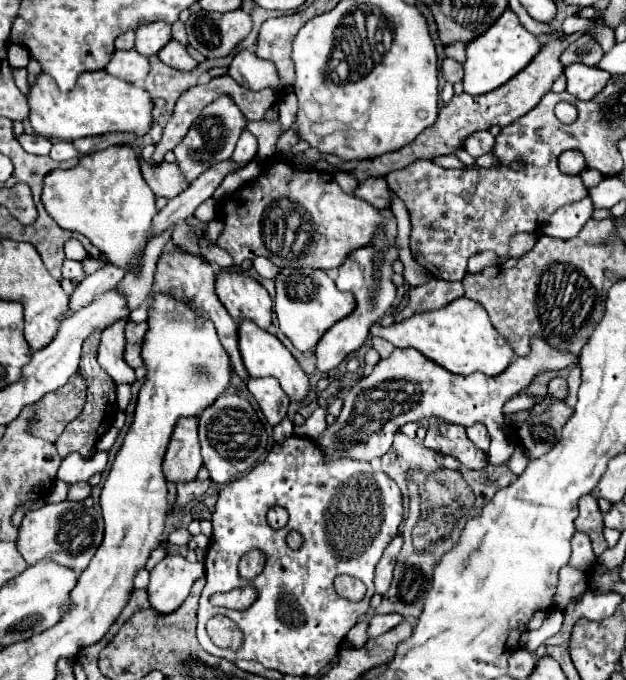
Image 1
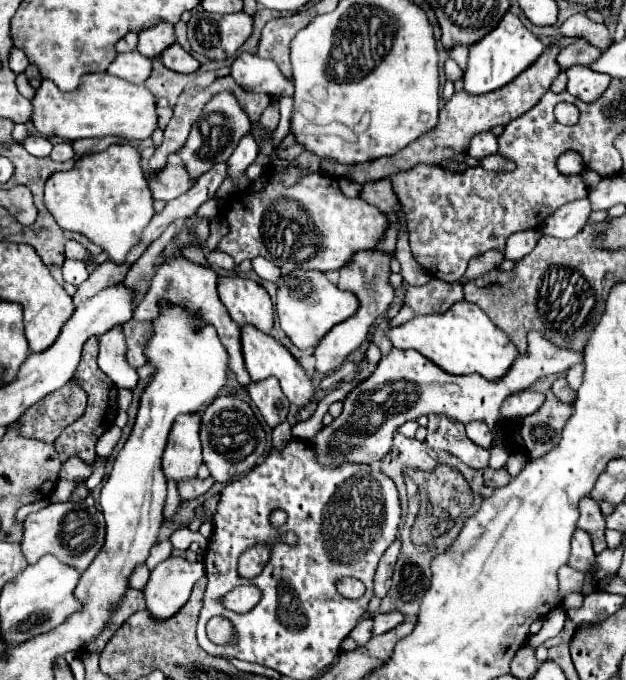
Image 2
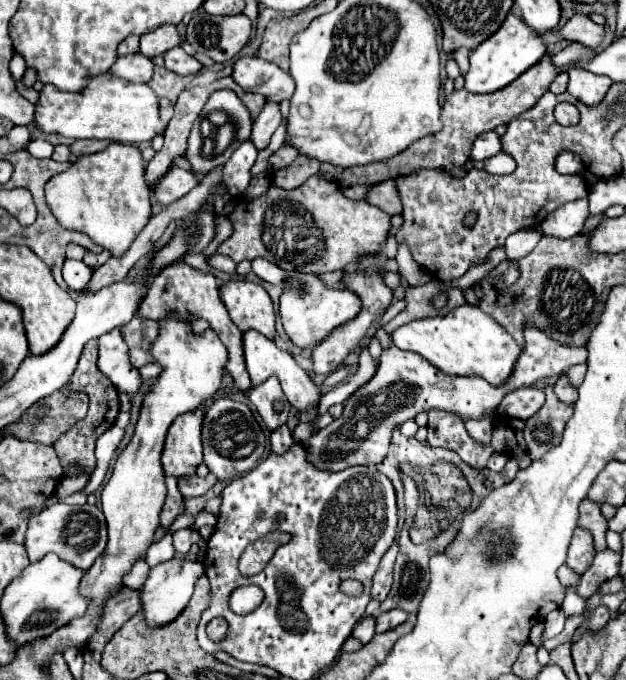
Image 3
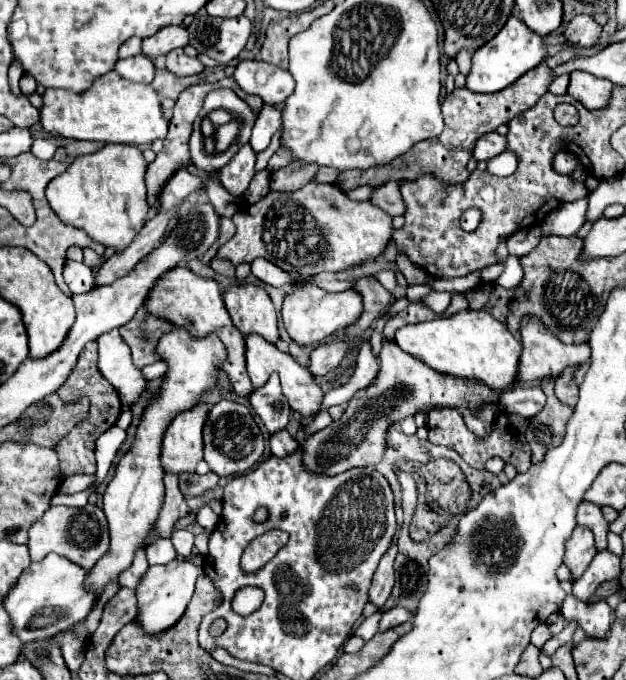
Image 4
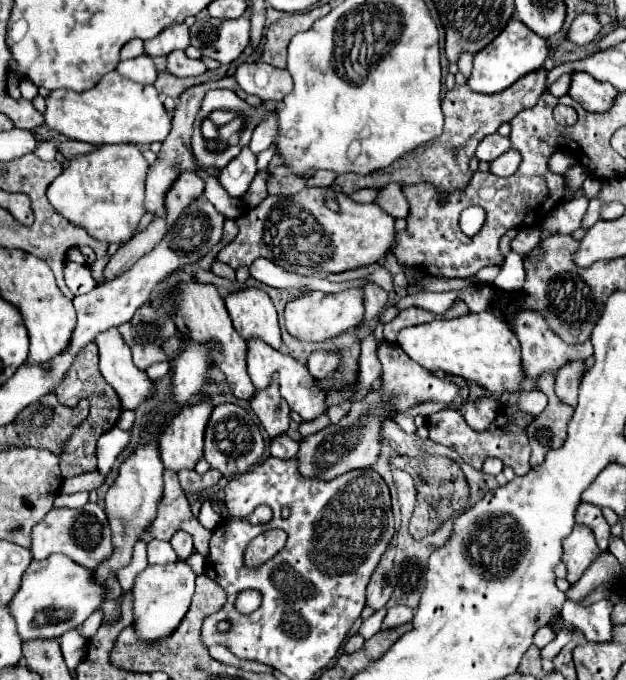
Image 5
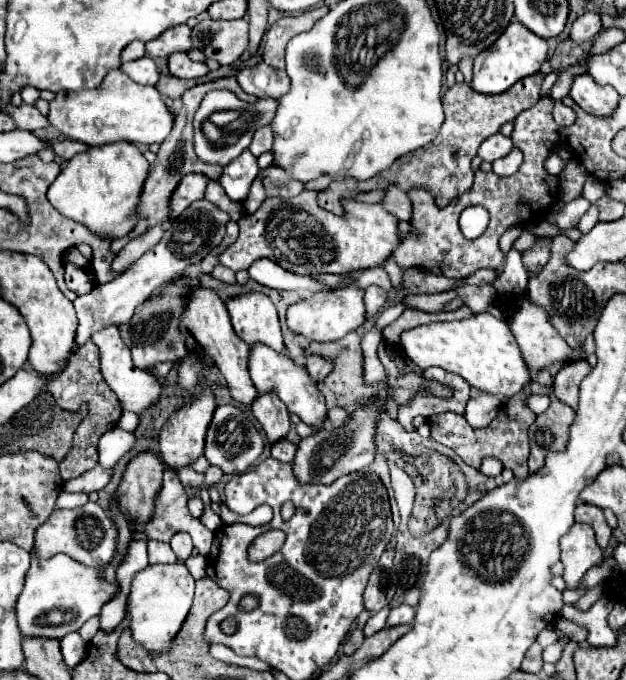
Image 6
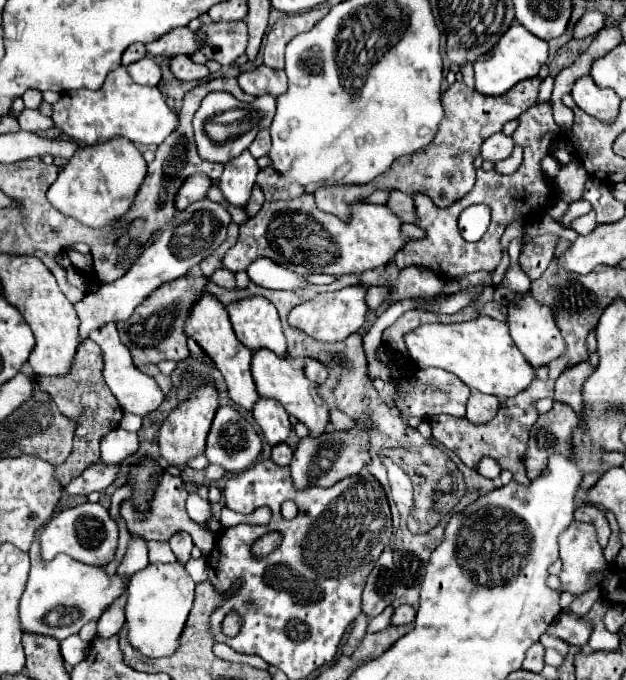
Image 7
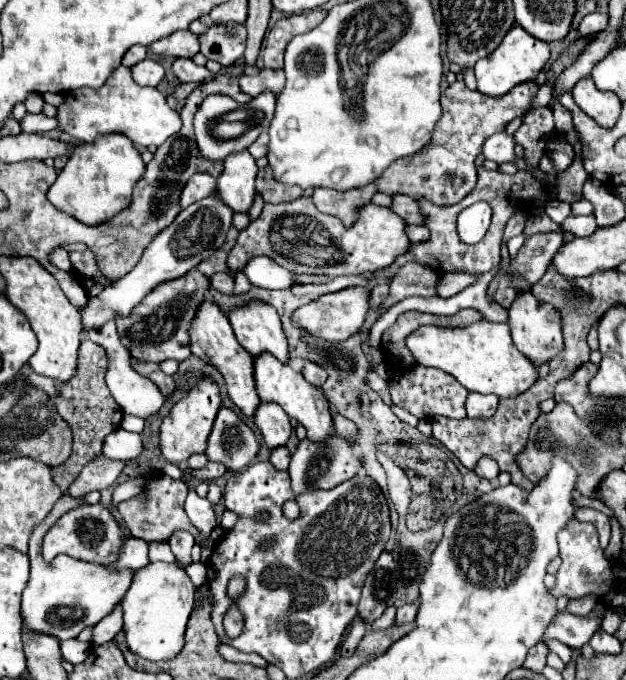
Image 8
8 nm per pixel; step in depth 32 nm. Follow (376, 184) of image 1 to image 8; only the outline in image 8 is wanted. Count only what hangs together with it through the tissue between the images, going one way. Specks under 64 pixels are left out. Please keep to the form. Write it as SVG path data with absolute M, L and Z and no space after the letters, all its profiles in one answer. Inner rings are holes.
M394 194L392 196L392 212L396 212L406 224L422 224L418 202L412 196L406 194Z

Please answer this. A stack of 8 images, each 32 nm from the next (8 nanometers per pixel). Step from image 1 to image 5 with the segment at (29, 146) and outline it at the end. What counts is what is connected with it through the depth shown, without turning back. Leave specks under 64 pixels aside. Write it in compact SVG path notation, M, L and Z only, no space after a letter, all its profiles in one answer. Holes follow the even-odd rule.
M40 140L40 142L36 144L34 154L43 161L54 160L54 156L56 156L56 146L54 146L50 140Z

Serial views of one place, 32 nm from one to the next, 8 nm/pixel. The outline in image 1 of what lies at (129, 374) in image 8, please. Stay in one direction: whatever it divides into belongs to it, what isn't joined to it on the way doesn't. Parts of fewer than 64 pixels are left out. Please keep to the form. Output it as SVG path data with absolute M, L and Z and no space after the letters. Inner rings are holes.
M118 320L108 326L102 334L100 348L98 348L98 364L112 376L116 384L134 382L134 370L124 362L124 326L126 320Z

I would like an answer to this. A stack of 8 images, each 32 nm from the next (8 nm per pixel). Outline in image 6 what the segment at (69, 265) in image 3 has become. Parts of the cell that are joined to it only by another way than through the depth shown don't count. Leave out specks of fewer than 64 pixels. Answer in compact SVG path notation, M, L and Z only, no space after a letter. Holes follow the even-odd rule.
M72 262L66 264L66 284L72 292L76 294L86 294L94 288L94 280L92 280L92 274L86 270L86 268L80 268Z

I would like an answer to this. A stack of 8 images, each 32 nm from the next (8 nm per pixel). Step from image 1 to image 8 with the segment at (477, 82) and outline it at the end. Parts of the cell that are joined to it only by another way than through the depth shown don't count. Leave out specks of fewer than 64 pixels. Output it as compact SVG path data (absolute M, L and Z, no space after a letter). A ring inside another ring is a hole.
M514 24L512 30L508 30L508 34L502 38L498 48L490 56L480 58L476 62L474 72L476 72L476 80L478 80L478 90L486 96L504 96L516 84L534 80L538 76L538 72L544 68L544 64L548 62L548 58L550 58L548 42L534 38L522 26Z

